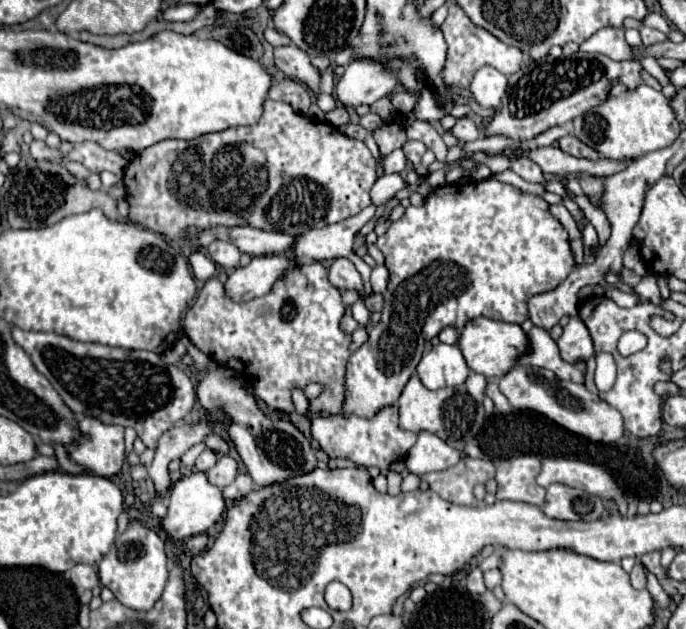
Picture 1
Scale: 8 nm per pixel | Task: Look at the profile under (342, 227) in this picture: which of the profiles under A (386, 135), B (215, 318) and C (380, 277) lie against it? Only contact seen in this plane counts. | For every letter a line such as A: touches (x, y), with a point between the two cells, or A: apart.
A: apart
B: touches (305, 260)
C: touches (369, 281)

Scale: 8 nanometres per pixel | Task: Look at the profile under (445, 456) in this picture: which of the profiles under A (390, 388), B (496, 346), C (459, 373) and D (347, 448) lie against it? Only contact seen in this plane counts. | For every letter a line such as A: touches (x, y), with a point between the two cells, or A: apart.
A: apart
B: apart
C: apart
D: touches (411, 446)

